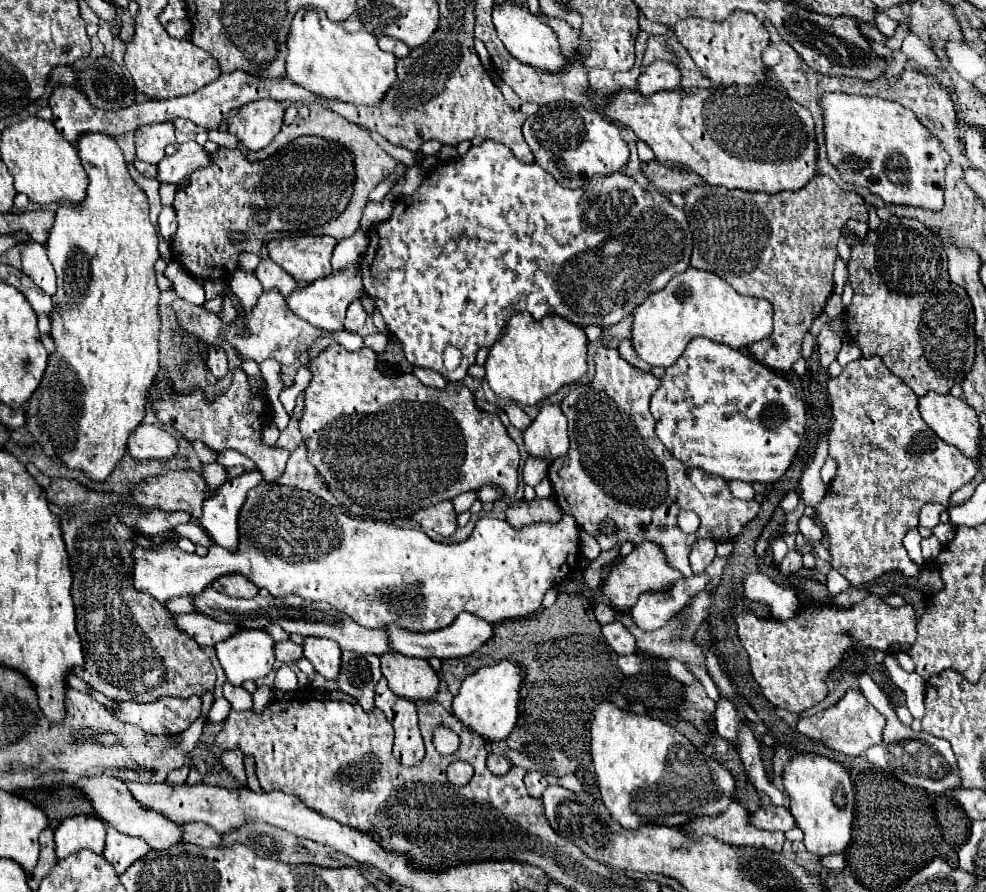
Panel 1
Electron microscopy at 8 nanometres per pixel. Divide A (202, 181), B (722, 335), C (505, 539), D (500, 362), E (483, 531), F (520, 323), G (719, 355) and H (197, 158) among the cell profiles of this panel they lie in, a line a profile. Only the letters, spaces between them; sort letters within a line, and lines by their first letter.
A
B
C E
D F
G
H

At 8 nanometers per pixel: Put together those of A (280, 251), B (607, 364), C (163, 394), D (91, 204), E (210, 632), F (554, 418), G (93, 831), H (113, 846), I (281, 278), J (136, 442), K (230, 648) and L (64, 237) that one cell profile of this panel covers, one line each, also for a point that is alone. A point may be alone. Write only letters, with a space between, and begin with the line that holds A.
A
B
C
D L
E
F
G
H
I
J
K

